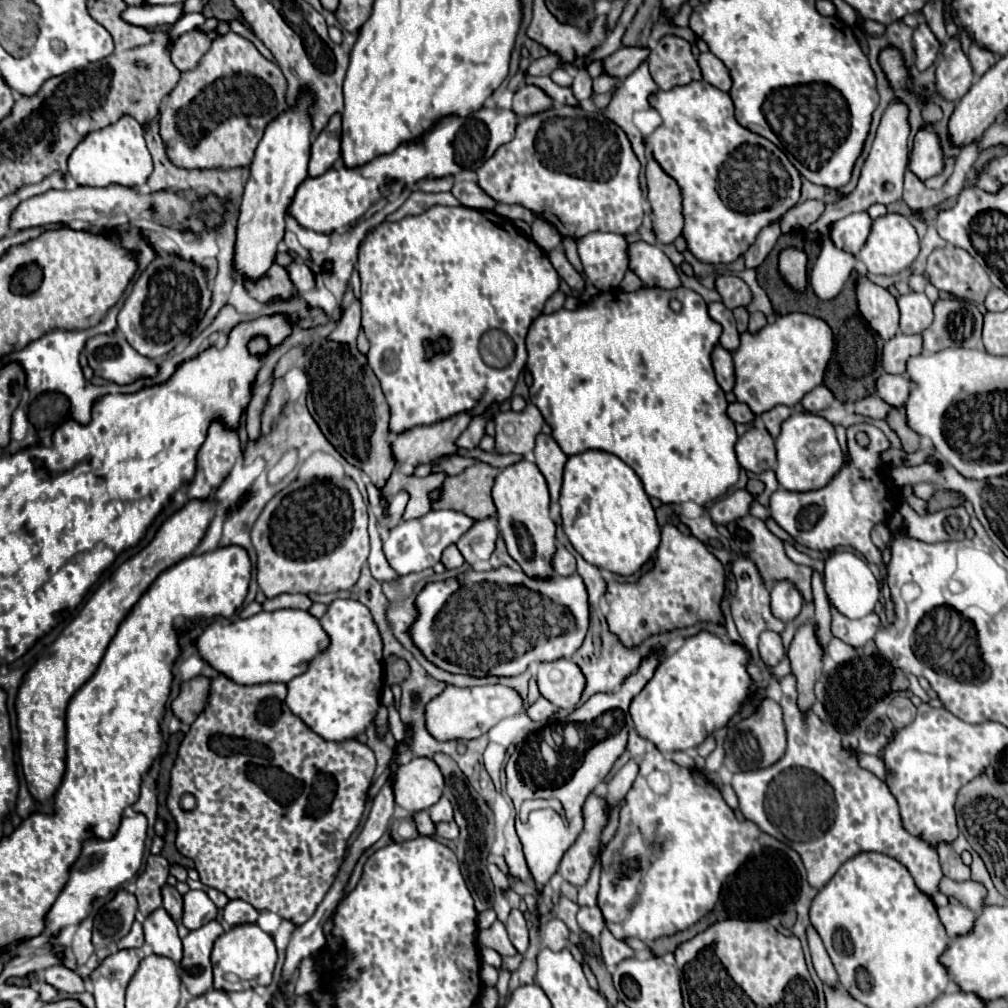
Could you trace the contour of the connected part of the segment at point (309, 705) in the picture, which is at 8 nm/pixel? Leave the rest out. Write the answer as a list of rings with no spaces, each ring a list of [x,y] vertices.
[[[333,600],[321,626],[331,638],[331,646],[313,658],[309,670],[287,682],[287,706],[313,732],[325,740],[355,738],[373,722],[381,706],[383,688],[383,640],[379,628],[357,600]]]

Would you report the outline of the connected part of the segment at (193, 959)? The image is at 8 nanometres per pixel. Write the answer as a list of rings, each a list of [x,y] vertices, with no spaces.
[[[217,920],[191,930],[183,938],[183,960],[181,960],[181,982],[191,996],[201,996],[213,986],[209,954],[213,942],[223,934],[223,926]]]

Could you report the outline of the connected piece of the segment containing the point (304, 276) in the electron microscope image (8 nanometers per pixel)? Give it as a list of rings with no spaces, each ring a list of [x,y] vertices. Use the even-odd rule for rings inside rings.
[[[295,258],[293,264],[287,270],[289,270],[289,276],[291,276],[291,280],[293,280],[293,284],[295,284],[297,290],[307,292],[307,290],[315,290],[317,288],[315,274],[313,274],[313,270],[303,260]]]

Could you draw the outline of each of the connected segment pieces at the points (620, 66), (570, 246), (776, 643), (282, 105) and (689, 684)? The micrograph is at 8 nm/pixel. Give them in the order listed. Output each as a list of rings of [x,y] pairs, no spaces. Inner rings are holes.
[[[621,46],[615,54],[607,56],[603,60],[605,64],[605,70],[619,78],[619,80],[625,80],[643,60],[647,60],[649,56],[649,48],[643,48],[643,46]]]
[[[563,237],[562,239],[562,247],[563,250],[567,256],[567,259],[569,262],[571,262],[571,265],[585,278],[587,279],[584,272],[583,272],[583,266],[581,264],[581,261],[579,259],[578,253],[577,253],[577,245],[575,239]]]
[[[767,630],[767,632],[761,634],[761,638],[759,638],[759,656],[769,668],[777,666],[783,660],[785,646],[783,646],[783,640],[777,632]]]
[[[235,32],[219,36],[197,68],[181,72],[181,80],[163,102],[159,134],[167,158],[173,166],[187,170],[231,170],[241,166],[245,184],[265,126],[289,108],[285,92],[287,80],[283,72],[251,40]]]
[[[707,630],[687,638],[671,658],[661,662],[655,676],[631,702],[629,712],[639,736],[651,740],[663,752],[699,746],[715,730],[725,728],[755,690],[747,672],[749,664],[751,652],[743,644],[723,642]]]

